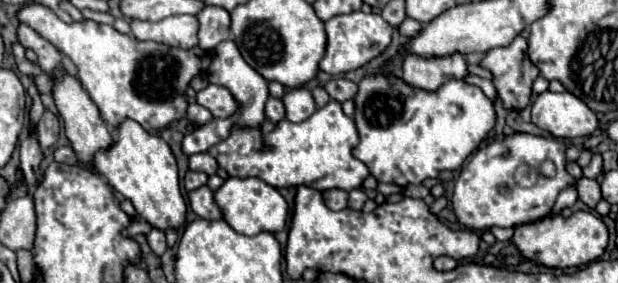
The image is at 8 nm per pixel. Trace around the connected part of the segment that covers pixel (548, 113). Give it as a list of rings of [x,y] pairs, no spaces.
[[[542,92],[532,104],[532,122],[556,138],[584,138],[598,128],[596,114],[570,92]]]

